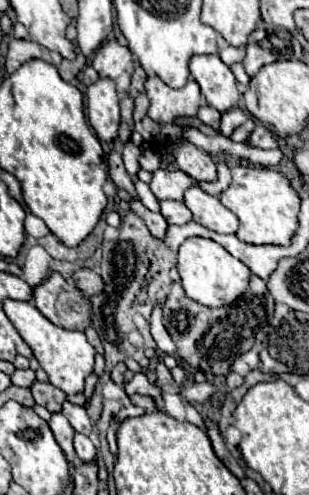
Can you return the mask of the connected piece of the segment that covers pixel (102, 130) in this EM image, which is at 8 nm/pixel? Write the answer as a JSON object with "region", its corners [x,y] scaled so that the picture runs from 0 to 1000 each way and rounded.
{"region":[[[320,158],[282,178],[282,238],[333,287],[366,287],[385,263],[385,194],[359,158]]]}

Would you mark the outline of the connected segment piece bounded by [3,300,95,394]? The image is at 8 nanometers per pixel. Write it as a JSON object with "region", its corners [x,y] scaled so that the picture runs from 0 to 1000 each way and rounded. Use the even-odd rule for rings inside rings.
{"region":[[[16,606],[10,626],[23,642],[42,651],[42,659],[61,667],[74,687],[100,699],[113,723],[126,727],[133,743],[152,752],[159,772],[184,784],[197,784],[210,796],[262,796],[275,764],[301,752],[301,723],[307,703],[282,691],[269,671],[236,671],[191,663],[165,655],[120,622],[94,610],[55,610],[55,606]]]}

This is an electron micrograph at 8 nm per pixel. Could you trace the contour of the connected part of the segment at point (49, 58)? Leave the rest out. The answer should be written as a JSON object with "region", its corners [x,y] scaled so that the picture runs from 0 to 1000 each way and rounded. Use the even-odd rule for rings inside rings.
{"region":[[[36,81],[29,85],[29,101],[23,101],[23,117],[16,117],[16,141],[23,149],[42,149],[74,125],[107,121],[107,117],[133,117],[172,133],[191,133],[197,113],[184,105],[165,105],[139,93],[126,93],[120,85],[100,81]]]}

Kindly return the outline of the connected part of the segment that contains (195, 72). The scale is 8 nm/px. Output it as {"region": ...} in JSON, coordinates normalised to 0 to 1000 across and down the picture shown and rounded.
{"region":[[[702,109],[625,113],[612,121],[618,154],[650,174],[650,186],[676,214],[709,226],[735,226],[773,210],[773,182],[754,145],[715,125]]]}

